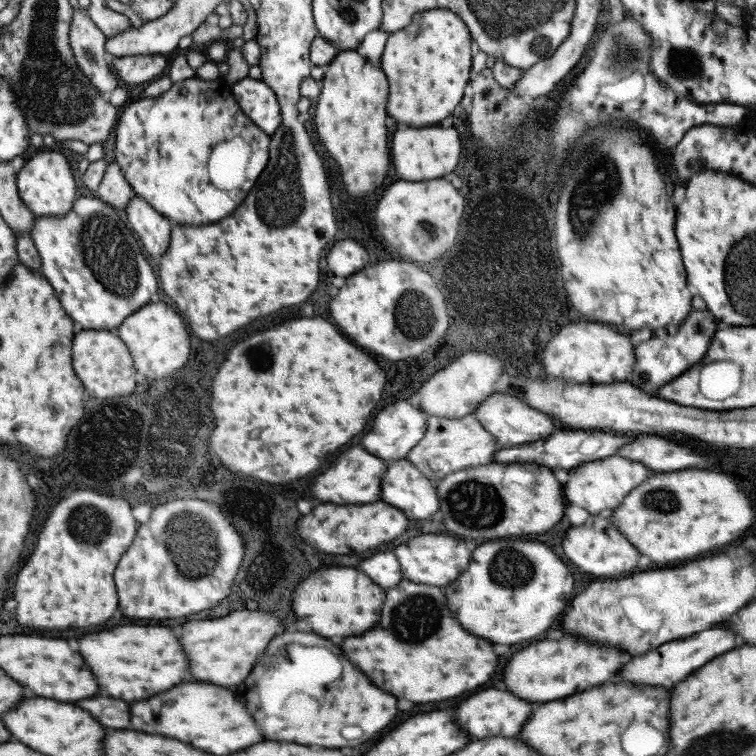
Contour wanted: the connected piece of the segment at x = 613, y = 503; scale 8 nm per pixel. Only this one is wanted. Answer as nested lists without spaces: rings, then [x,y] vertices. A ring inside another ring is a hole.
[[[618,454],[584,462],[567,472],[567,480],[561,484],[562,497],[568,504],[581,506],[589,514],[598,514],[605,508],[613,510],[630,490],[641,486],[641,482],[653,473],[640,462],[633,462]]]

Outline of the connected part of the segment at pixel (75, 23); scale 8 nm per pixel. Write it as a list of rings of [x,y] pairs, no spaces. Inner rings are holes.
[[[73,10],[68,45],[79,70],[101,93],[111,92],[117,86],[117,80],[109,70],[109,55],[104,49],[105,39],[87,13]]]

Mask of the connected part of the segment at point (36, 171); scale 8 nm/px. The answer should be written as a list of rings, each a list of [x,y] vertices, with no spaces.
[[[41,148],[23,163],[15,177],[19,198],[35,217],[60,217],[72,207],[75,178],[61,153]]]

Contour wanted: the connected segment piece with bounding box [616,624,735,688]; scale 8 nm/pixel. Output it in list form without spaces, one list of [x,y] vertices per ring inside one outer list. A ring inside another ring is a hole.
[[[715,626],[711,630],[703,630],[699,634],[692,634],[689,638],[675,640],[675,642],[664,642],[655,648],[649,650],[643,656],[631,658],[627,664],[621,666],[621,670],[616,670],[617,674],[633,684],[649,684],[649,686],[663,686],[671,688],[675,682],[681,682],[685,676],[689,676],[693,670],[697,670],[705,664],[705,660],[711,660],[735,646],[735,638],[729,630],[723,626]]]

